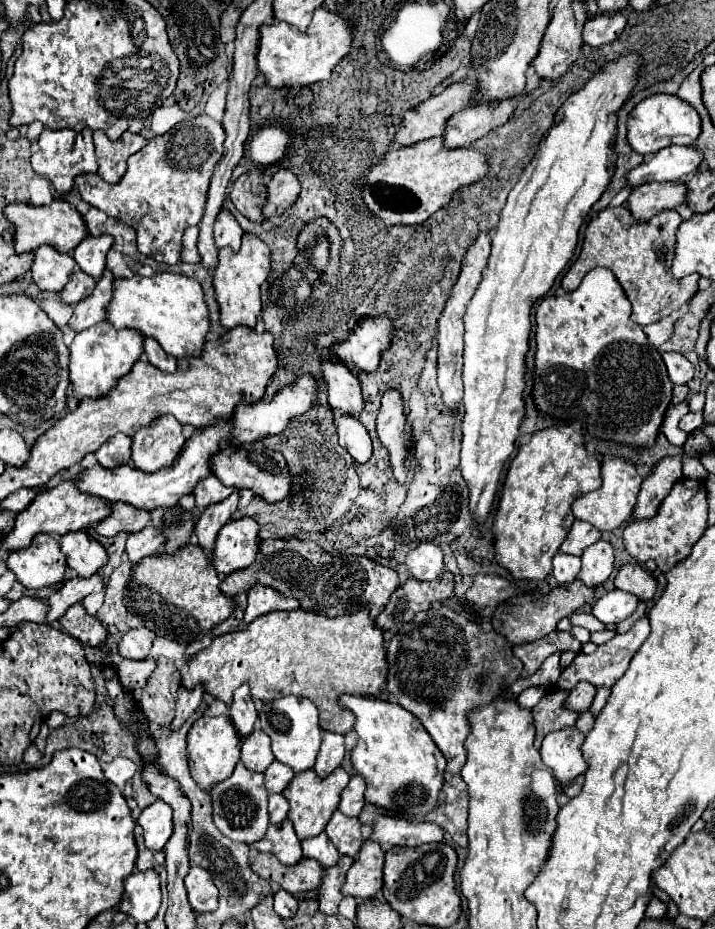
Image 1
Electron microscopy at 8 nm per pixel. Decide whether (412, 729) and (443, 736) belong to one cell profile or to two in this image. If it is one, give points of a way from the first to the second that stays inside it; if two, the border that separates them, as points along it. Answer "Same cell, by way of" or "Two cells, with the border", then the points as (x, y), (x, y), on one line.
Two cells, with the border (399, 704), (419, 719), (423, 727), (429, 732), (431, 739), (435, 741), (437, 747), (443, 752), (444, 758), (447, 758), (445, 784), (440, 794)

